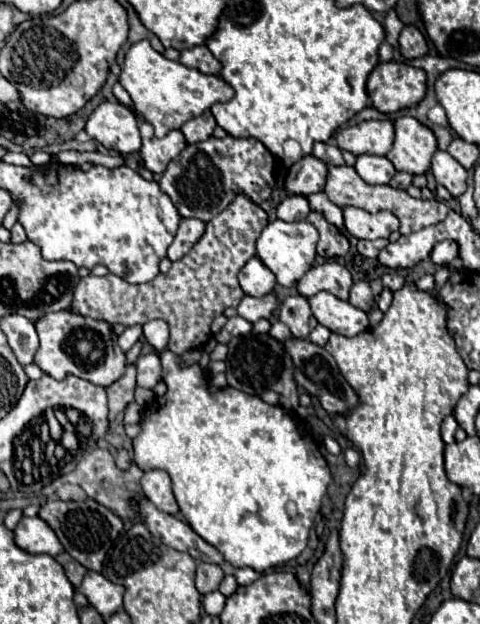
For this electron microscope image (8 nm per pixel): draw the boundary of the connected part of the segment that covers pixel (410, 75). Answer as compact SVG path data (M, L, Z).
M381 62L367 80L373 106L391 114L423 100L427 92L427 76L421 68L405 62Z

